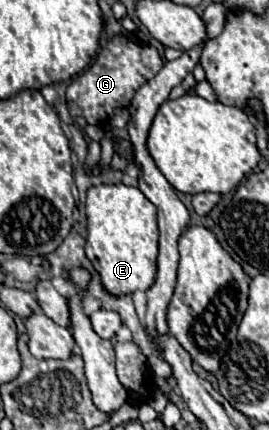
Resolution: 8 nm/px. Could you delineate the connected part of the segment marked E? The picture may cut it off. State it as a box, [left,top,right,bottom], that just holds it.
[85,184,157,298]

